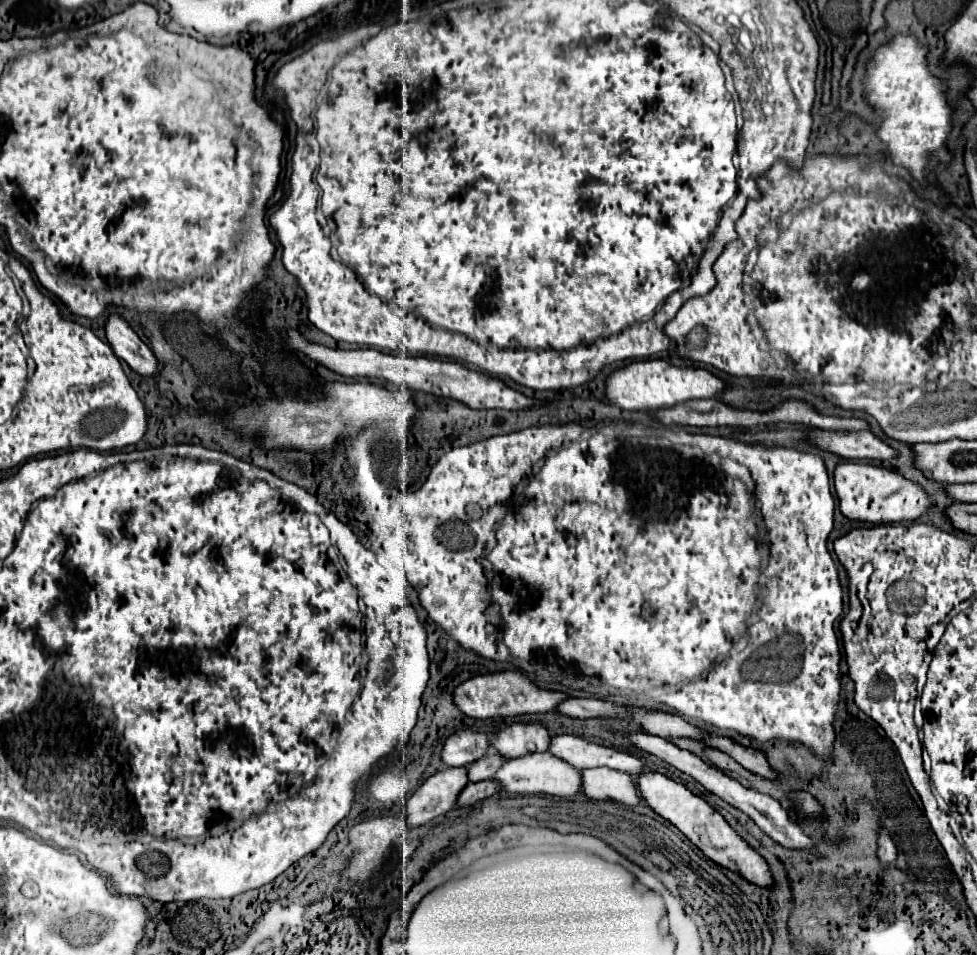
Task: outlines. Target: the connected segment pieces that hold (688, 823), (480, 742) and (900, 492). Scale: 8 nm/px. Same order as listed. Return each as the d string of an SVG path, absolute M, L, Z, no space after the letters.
M648 772L638 778L638 790L642 798L648 802L648 806L658 812L662 818L670 820L694 846L698 846L710 860L720 864L726 870L738 872L744 880L760 886L760 888L774 888L774 876L770 872L768 862L750 846L746 844L734 830L732 826L718 814L712 806L708 806L702 798L692 794L688 788L682 784L658 774L658 772Z
M462 730L452 734L442 750L442 760L448 766L470 766L480 760L490 750L490 740L486 734Z
M840 460L836 464L834 488L838 494L840 512L848 520L860 520L860 522L870 522L870 524L912 522L920 518L928 506L932 506L930 498L924 494L924 490L918 484L902 478L900 474L894 474L888 468L858 464L850 460Z

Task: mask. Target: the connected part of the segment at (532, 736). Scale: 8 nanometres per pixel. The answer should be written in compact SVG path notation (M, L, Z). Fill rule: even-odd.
M512 724L492 738L492 746L506 758L518 758L550 748L550 732L540 724Z

